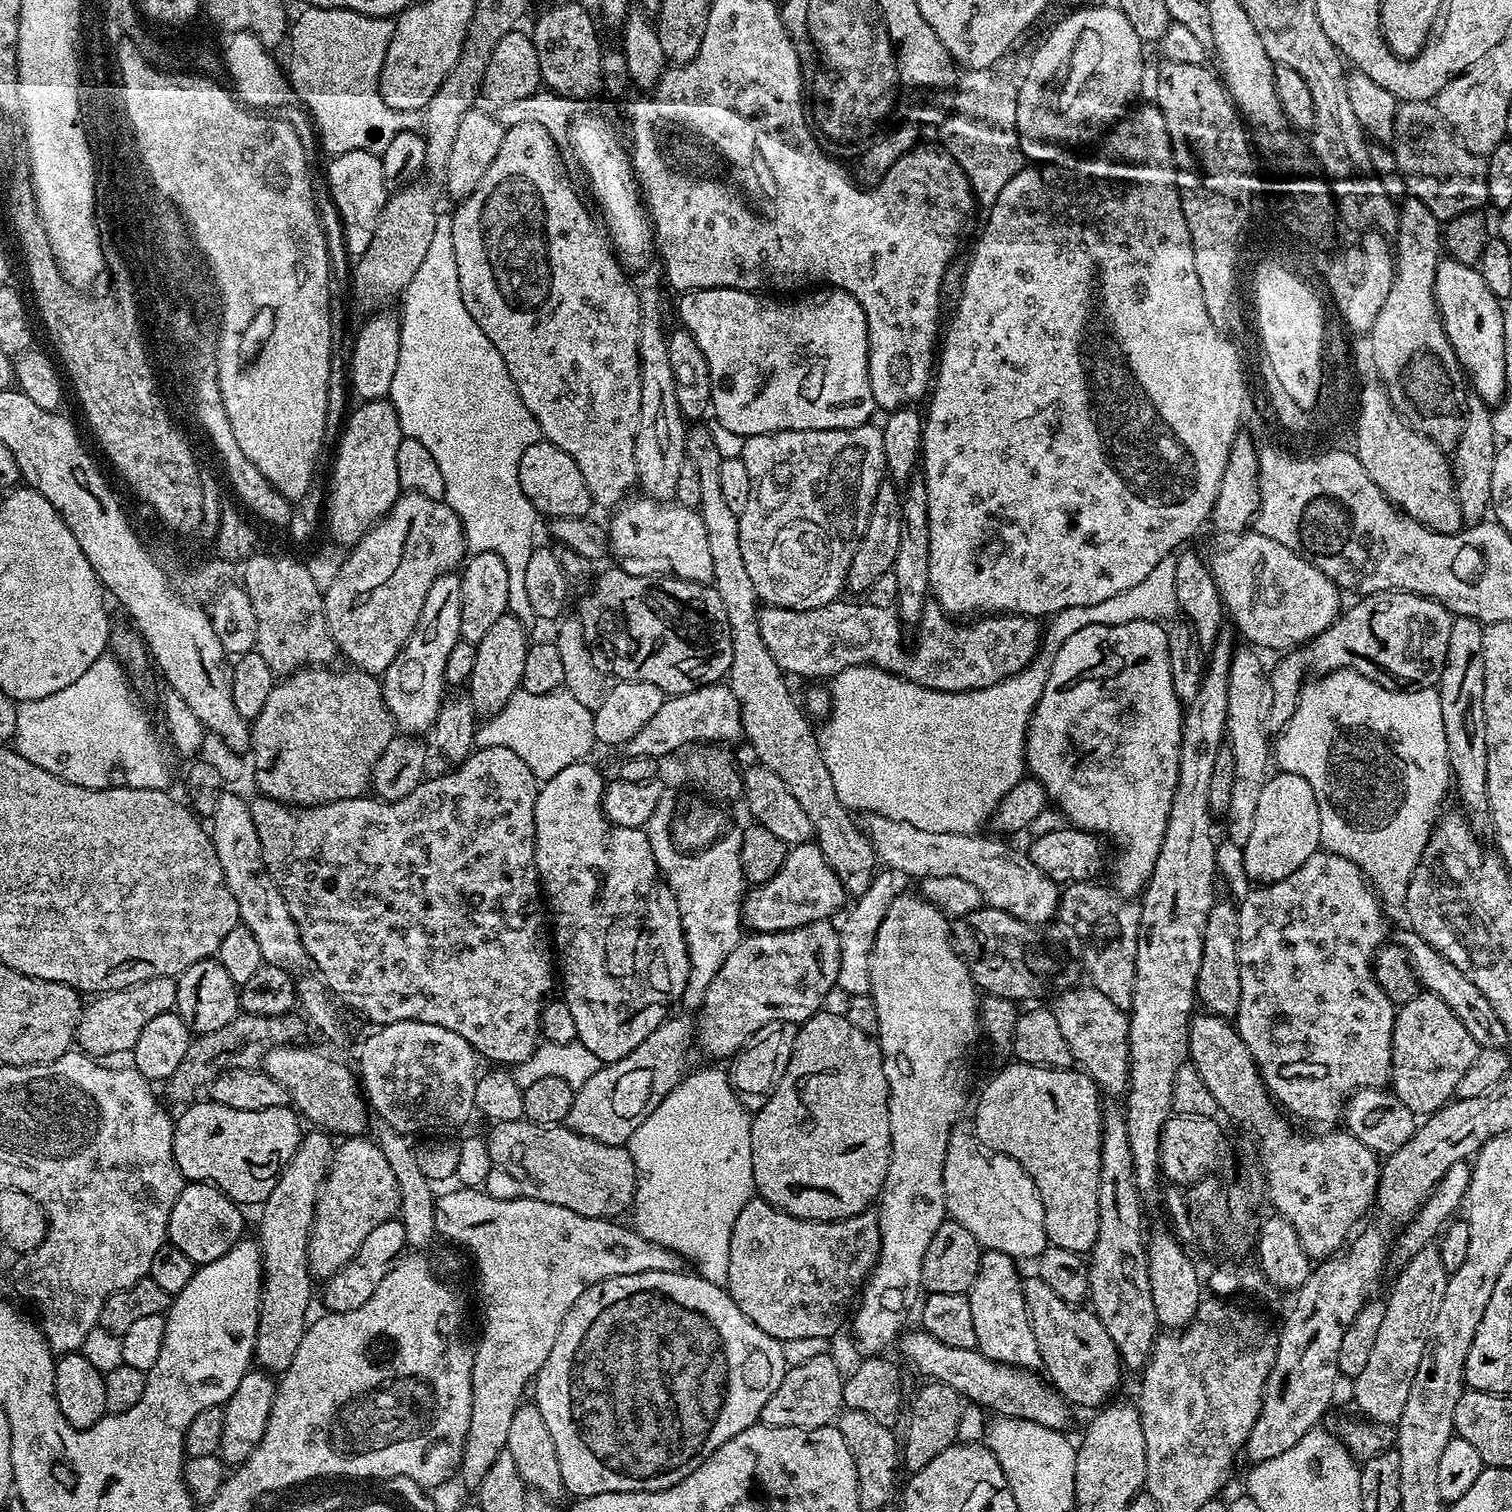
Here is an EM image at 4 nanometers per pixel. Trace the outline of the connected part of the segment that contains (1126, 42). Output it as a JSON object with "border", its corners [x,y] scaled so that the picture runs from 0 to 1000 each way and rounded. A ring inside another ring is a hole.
{"border":[[[728,4],[728,5],[714,5],[712,8],[707,9],[704,13],[701,13],[696,19],[696,22],[688,28],[685,32],[685,35],[683,37],[683,40],[680,42],[680,48],[677,50],[677,54],[674,54],[673,61],[673,90],[675,92],[675,102],[678,106],[685,107],[686,109],[697,108],[704,105],[704,103],[708,98],[714,98],[716,95],[720,95],[722,93],[727,93],[735,85],[736,82],[743,79],[745,75],[752,68],[754,58],[755,57],[755,44],[758,39],[757,27],[753,25],[753,20],[742,9],[742,7]]]}

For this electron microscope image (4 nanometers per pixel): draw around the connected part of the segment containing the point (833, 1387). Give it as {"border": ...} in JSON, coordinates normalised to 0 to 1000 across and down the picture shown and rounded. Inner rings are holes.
{"border":[[[542,894],[540,897],[534,897],[530,902],[521,905],[515,914],[515,919],[509,922],[507,930],[504,930],[502,941],[509,942],[513,944],[543,944],[550,942],[555,937],[558,931],[558,914],[560,910],[553,903],[553,899],[546,895]]]}

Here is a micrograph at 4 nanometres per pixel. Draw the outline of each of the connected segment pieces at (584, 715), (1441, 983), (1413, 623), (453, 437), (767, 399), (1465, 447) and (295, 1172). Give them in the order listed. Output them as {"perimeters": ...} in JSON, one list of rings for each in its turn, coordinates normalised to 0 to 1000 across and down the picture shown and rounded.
{"perimeters":[[[[345,456],[339,460],[332,470],[322,474],[315,481],[315,495],[335,493],[335,496],[340,496],[351,507],[355,517],[359,517],[388,501],[386,499],[395,491],[392,472],[392,469],[385,467],[376,458],[348,459]]],[[[928,616],[922,619],[922,624],[931,632],[931,636],[940,654],[954,660],[954,663],[956,663],[956,665],[962,668],[962,673],[964,673],[964,676],[967,676],[967,679],[972,681],[972,687],[975,687],[979,693],[997,694],[999,687],[996,684],[996,679],[993,679],[993,673],[991,673],[991,670],[986,667],[984,661],[980,658],[980,655],[978,655],[978,652],[975,652],[975,649],[972,649],[972,647],[970,647],[970,644],[967,644],[967,642],[964,642],[962,636],[951,631],[951,628],[948,628],[948,626],[946,626],[946,623],[943,623],[938,617]]],[[[909,392],[905,394],[899,394],[897,397],[895,402],[890,401],[876,418],[866,423],[864,426],[847,433],[849,435],[844,439],[845,448],[843,447],[846,454],[856,458],[863,449],[862,444],[878,446],[892,442],[911,451],[911,454],[924,455],[926,458],[950,455],[956,440],[956,427],[959,425],[959,414],[962,409],[956,401],[944,394],[938,394],[935,392]]],[[[289,142],[287,157],[284,159],[284,163],[282,165],[282,171],[279,171],[279,174],[276,175],[274,184],[271,184],[271,189],[269,189],[269,192],[266,194],[267,198],[267,202],[265,202],[265,206],[263,206],[265,212],[263,245],[261,245],[261,253],[257,259],[261,271],[263,274],[263,282],[269,290],[279,292],[279,295],[282,295],[282,298],[284,298],[287,306],[290,306],[290,312],[292,313],[292,319],[294,319],[293,331],[294,333],[297,333],[300,337],[300,340],[303,340],[304,347],[307,351],[307,359],[309,364],[310,366],[323,365],[324,366],[329,366],[329,369],[332,369],[332,372],[335,374],[335,386],[337,387],[336,394],[347,394],[348,374],[351,372],[351,366],[353,362],[352,354],[354,352],[356,339],[354,335],[348,329],[348,327],[345,327],[345,321],[343,321],[343,306],[345,306],[345,300],[348,298],[348,295],[353,295],[353,292],[356,292],[358,289],[353,274],[351,274],[351,271],[348,271],[348,266],[345,266],[345,263],[335,245],[335,239],[332,239],[332,234],[329,234],[327,226],[324,226],[324,224],[321,224],[321,221],[319,221],[316,213],[313,213],[313,210],[311,210],[311,205],[308,205],[308,200],[306,200],[306,194],[303,189],[303,173],[300,173],[298,142]]],[[[550,189],[543,190],[536,194],[529,194],[526,197],[511,197],[501,193],[491,193],[485,190],[459,190],[452,194],[450,198],[450,212],[464,231],[467,242],[470,242],[470,255],[471,256],[470,272],[472,276],[486,287],[493,290],[507,287],[507,286],[519,286],[520,284],[552,284],[552,283],[566,283],[568,280],[575,280],[577,272],[580,272],[578,261],[575,258],[575,245],[574,244],[574,214],[573,205],[560,192]]],[[[975,261],[972,261],[968,271],[968,281],[962,296],[959,299],[960,317],[963,319],[963,329],[967,337],[968,347],[978,347],[985,341],[987,335],[985,316],[988,316],[988,303],[991,289],[987,278],[987,271]]],[[[214,747],[204,748],[199,751],[192,769],[186,774],[184,782],[181,782],[181,787],[179,787],[179,792],[176,792],[171,800],[171,822],[175,847],[172,851],[168,899],[178,909],[185,909],[190,905],[200,888],[201,879],[205,875],[204,862],[206,860],[208,845],[204,839],[204,817],[206,815],[209,793],[218,772],[221,756],[220,752]]]]}

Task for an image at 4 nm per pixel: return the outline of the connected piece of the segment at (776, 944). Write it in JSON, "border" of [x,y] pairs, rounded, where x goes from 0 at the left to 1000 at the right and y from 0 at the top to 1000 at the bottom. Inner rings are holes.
{"border":[[[542,608],[519,616],[497,616],[493,618],[485,626],[483,634],[478,636],[478,642],[472,644],[470,655],[467,655],[466,663],[462,667],[459,675],[459,690],[468,698],[486,699],[493,689],[504,679],[509,676],[522,676],[530,678],[539,669],[546,666],[545,661],[554,653],[555,644],[555,618],[554,612],[548,608]]]}

